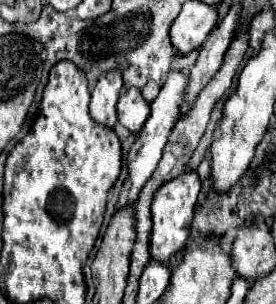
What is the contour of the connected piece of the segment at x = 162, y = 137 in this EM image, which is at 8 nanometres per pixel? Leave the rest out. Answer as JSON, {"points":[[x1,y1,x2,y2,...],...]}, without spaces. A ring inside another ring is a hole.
{"points":[[171,71,157,95,157,99,151,103,151,115,149,119,145,121,141,133,137,135,137,141,133,143,133,147,129,149,129,155,127,155,127,181,129,181,129,195,127,195,127,205,133,205,139,197,139,191,141,187,147,183,147,179,151,177,151,173,155,171,159,159,161,159,161,153,163,153,163,147,167,143,167,137,177,121,177,115,179,115,179,105,183,101,183,93,185,93,185,81,187,81,187,73,177,73,177,71]]}

